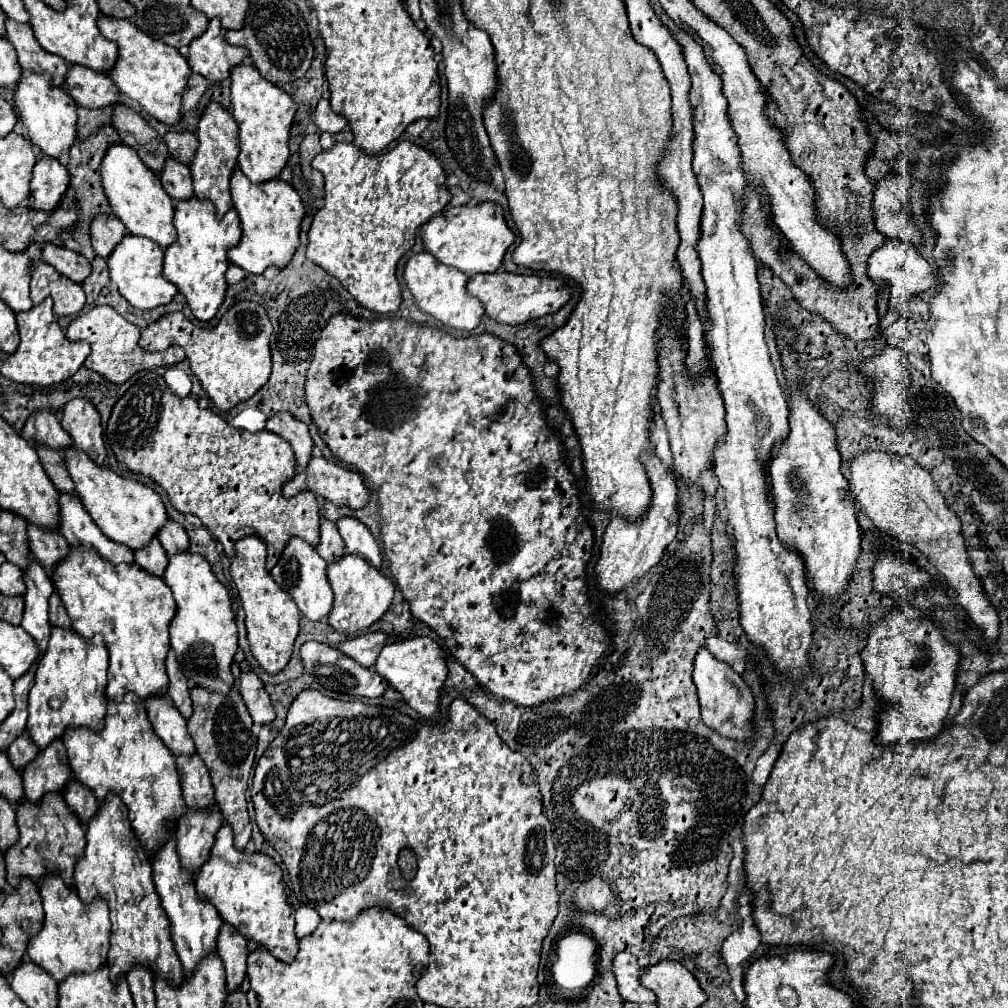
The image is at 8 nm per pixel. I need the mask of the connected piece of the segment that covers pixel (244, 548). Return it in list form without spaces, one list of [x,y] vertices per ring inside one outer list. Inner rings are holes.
[[[244,536],[236,542],[236,556],[230,566],[230,576],[238,588],[240,602],[246,612],[248,644],[258,664],[268,674],[276,674],[290,660],[294,640],[298,636],[300,612],[296,602],[292,602],[292,596],[274,582],[264,564],[266,564],[266,546],[258,536]]]

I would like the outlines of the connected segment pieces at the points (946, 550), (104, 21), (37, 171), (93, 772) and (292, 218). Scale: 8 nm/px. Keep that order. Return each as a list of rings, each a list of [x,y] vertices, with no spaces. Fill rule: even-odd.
[[[864,450],[850,464],[850,490],[862,512],[876,524],[878,530],[896,536],[926,554],[940,576],[958,592],[958,602],[966,608],[970,620],[984,632],[986,640],[998,642],[1000,616],[984,594],[980,578],[976,578],[962,536],[960,516],[948,506],[944,494],[936,488],[932,474],[910,456]]]
[[[102,14],[98,18],[98,28],[104,38],[110,38],[118,44],[118,58],[112,70],[108,70],[106,74],[120,90],[120,96],[138,102],[142,110],[156,120],[164,124],[176,124],[180,120],[180,98],[192,72],[186,58],[182,58],[176,48],[138,30],[130,20],[114,20]]]
[[[42,156],[36,160],[32,170],[32,206],[36,210],[52,210],[60,204],[66,188],[70,182],[70,174],[64,164],[60,164],[56,158]]]
[[[126,692],[120,704],[108,698],[102,730],[90,730],[84,726],[68,728],[62,742],[68,750],[72,774],[76,780],[92,788],[98,800],[102,800],[108,790],[122,796],[132,828],[150,856],[152,850],[156,850],[156,846],[168,838],[166,822],[176,822],[186,808],[174,754],[152,730],[142,700],[132,692]]]
[[[240,168],[232,172],[230,190],[234,208],[242,222],[242,238],[236,246],[228,250],[228,260],[246,270],[248,274],[262,274],[268,266],[284,268],[300,244],[298,232],[300,222],[306,214],[298,192],[288,182],[278,178],[262,184],[248,182]]]

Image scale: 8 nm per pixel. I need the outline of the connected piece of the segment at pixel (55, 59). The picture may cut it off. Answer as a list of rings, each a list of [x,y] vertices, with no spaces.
[[[8,18],[6,20],[6,38],[14,46],[14,50],[18,54],[18,62],[24,70],[50,72],[54,86],[60,86],[64,82],[68,64],[60,56],[48,54],[46,50],[42,50],[32,34],[32,28],[28,28],[28,24],[20,24],[20,22],[14,22]]]

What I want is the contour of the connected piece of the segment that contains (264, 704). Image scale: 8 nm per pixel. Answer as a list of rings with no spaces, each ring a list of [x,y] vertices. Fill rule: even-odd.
[[[250,670],[250,672],[242,672],[240,674],[240,686],[238,686],[244,704],[252,716],[254,722],[258,724],[270,724],[274,720],[274,708],[270,702],[268,692],[264,690],[262,680]]]

